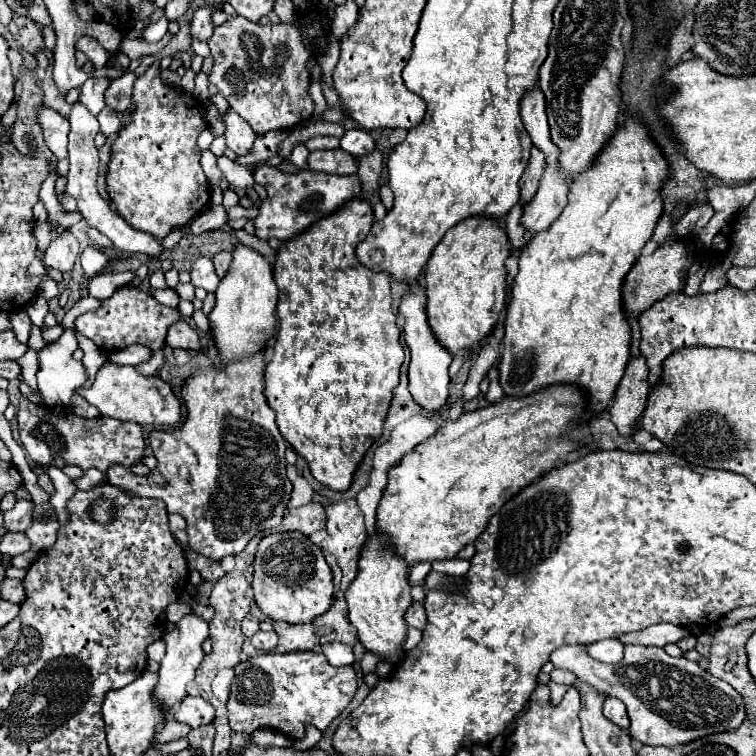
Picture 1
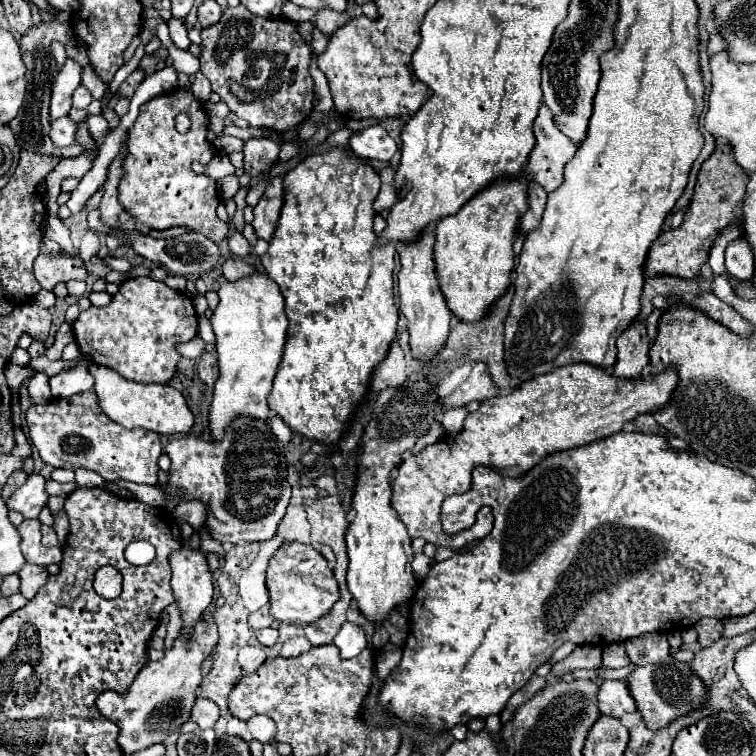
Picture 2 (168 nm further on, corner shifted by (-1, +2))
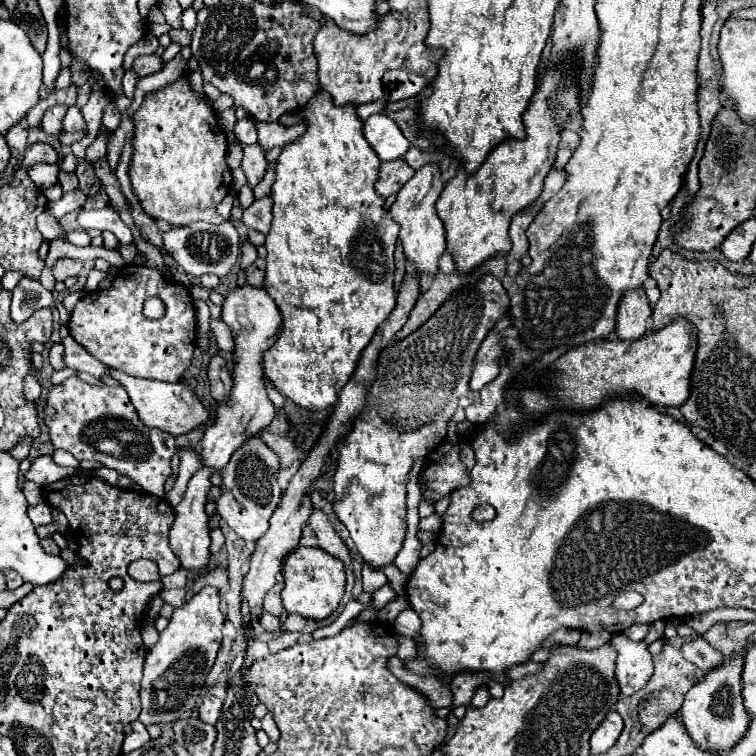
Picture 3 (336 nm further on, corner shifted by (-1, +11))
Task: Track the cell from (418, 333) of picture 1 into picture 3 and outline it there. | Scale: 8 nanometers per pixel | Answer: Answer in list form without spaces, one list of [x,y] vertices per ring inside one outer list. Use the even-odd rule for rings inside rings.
[[[426,164],[420,170],[416,170],[416,174],[402,186],[402,190],[398,192],[398,200],[388,210],[392,220],[400,224],[398,238],[404,246],[404,256],[406,256],[412,272],[416,272],[418,276],[424,276],[424,274],[436,276],[440,270],[440,258],[446,250],[444,226],[434,210],[434,204],[442,192],[442,188],[444,186],[440,182],[440,168],[436,164]]]

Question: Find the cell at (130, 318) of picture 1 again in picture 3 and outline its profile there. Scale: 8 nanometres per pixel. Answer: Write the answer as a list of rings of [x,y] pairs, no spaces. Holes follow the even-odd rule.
[[[128,264],[116,272],[116,278],[108,290],[96,290],[96,292],[84,294],[80,298],[74,312],[70,314],[68,330],[70,330],[70,336],[82,348],[86,348],[94,358],[104,362],[108,368],[122,370],[134,378],[178,382],[182,378],[182,374],[188,370],[192,352],[196,348],[196,308],[194,308],[194,300],[192,300],[188,288],[180,286],[174,280],[168,280],[156,268]],[[152,296],[160,298],[166,306],[166,312],[162,318],[146,318],[142,314],[144,302]]]

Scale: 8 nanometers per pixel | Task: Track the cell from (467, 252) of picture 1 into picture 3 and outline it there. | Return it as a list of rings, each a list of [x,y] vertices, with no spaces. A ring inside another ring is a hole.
[[[546,68],[538,92],[532,96],[532,102],[524,112],[526,140],[504,140],[504,144],[494,148],[478,172],[466,176],[458,170],[458,174],[444,186],[436,202],[436,212],[446,230],[446,248],[460,274],[470,274],[488,258],[510,252],[510,220],[540,196],[544,178],[556,158],[562,130],[560,122],[566,122],[572,110],[576,110],[576,92],[564,84],[560,72],[548,72]]]

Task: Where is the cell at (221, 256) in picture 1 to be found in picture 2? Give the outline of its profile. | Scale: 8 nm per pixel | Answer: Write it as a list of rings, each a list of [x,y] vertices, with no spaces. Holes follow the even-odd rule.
[[[234,257],[234,259],[228,259],[224,261],[222,265],[222,275],[228,279],[228,281],[238,281],[238,279],[244,279],[252,273],[256,273],[258,267],[252,265],[252,263],[246,263],[244,259],[240,257]]]

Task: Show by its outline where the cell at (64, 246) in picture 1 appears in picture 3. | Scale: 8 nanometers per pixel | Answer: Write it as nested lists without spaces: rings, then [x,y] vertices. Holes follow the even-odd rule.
[[[62,258],[52,266],[52,276],[56,280],[66,280],[68,276],[76,276],[82,270],[82,262],[80,260],[70,260],[70,258]]]

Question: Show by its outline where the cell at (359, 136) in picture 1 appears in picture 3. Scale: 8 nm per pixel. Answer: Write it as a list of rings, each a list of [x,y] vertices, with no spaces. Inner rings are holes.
[[[384,112],[374,114],[364,122],[364,138],[382,162],[402,158],[410,146],[396,122],[390,120]]]

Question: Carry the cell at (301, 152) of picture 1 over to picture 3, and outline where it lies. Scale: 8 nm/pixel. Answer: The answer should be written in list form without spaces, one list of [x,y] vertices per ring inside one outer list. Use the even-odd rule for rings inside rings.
[[[318,90],[316,94],[309,100],[309,104],[324,102],[324,112],[320,112],[318,106],[304,107],[304,118],[308,122],[308,130],[296,140],[284,146],[282,154],[278,156],[278,166],[276,166],[276,182],[272,186],[272,228],[266,234],[266,280],[264,280],[264,288],[266,292],[274,298],[274,302],[278,304],[284,324],[282,324],[282,332],[274,344],[274,348],[270,352],[266,352],[264,358],[264,372],[268,376],[268,380],[272,382],[272,386],[288,400],[292,400],[296,406],[300,406],[302,410],[308,412],[332,412],[334,404],[338,402],[338,388],[346,386],[346,382],[350,380],[350,376],[356,370],[358,358],[362,354],[362,350],[370,344],[370,340],[374,338],[378,326],[390,316],[390,312],[396,306],[396,292],[394,292],[394,244],[398,238],[398,224],[388,216],[388,212],[382,208],[384,206],[384,198],[378,196],[378,192],[374,190],[374,184],[378,180],[378,168],[380,168],[380,160],[376,154],[372,154],[372,148],[368,148],[368,142],[364,140],[362,134],[362,120],[356,116],[354,106],[334,106],[332,98],[328,92]]]

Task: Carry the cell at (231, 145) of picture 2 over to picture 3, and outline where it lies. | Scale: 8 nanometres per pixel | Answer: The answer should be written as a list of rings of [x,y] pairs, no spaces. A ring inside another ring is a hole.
[[[244,118],[238,120],[234,126],[234,134],[242,144],[254,144],[256,142],[256,126],[254,126],[254,118]]]

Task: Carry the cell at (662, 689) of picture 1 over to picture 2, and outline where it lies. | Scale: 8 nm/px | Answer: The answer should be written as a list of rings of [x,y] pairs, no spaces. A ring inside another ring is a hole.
[[[646,633],[636,639],[628,639],[626,651],[630,663],[636,665],[636,671],[628,677],[630,693],[638,703],[638,711],[642,713],[648,729],[660,729],[668,725],[672,719],[688,713],[694,707],[700,707],[706,701],[704,683],[690,671],[688,663],[680,663],[670,657],[666,635],[662,633]]]

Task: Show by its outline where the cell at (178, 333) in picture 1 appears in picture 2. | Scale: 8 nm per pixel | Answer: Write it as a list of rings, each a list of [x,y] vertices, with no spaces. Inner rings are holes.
[[[204,353],[198,361],[198,373],[200,373],[200,379],[206,383],[206,385],[214,385],[220,371],[218,371],[218,363],[216,363],[216,357],[210,355],[210,353]]]

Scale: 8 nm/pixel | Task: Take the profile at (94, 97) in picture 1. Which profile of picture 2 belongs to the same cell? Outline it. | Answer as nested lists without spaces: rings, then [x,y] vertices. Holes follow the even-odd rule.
[[[80,85],[80,87],[74,91],[74,95],[72,95],[72,107],[76,107],[76,109],[88,109],[90,103],[92,103],[90,91],[88,91],[84,85]]]

